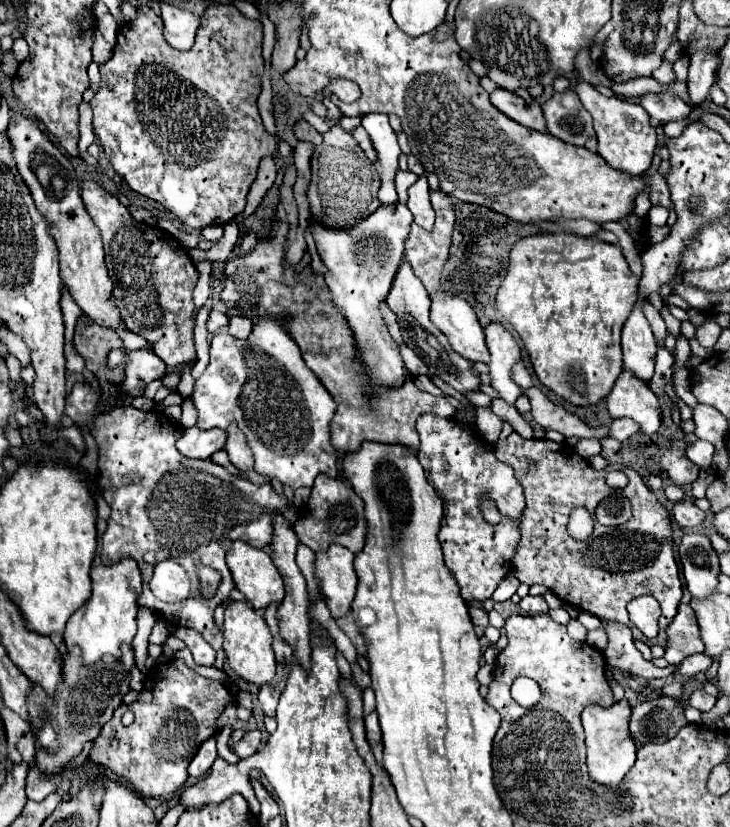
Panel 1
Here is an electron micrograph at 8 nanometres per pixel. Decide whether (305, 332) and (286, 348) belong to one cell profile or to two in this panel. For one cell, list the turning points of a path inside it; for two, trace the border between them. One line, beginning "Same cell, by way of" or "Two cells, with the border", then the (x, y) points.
Two cells, with the border (254, 323), (265, 314), (283, 316), (287, 332), (290, 332), (294, 341), (299, 345), (306, 365), (322, 382), (322, 385), (326, 387)

